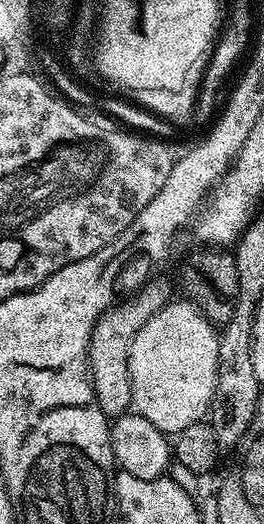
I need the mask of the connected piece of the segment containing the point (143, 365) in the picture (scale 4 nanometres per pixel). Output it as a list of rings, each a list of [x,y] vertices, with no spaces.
[[[179,298],[178,301],[167,302],[163,304],[162,309],[156,314],[152,314],[152,318],[148,318],[148,322],[144,322],[144,326],[140,326],[140,330],[136,334],[136,338],[132,338],[132,346],[128,354],[128,374],[132,382],[132,408],[135,413],[144,418],[148,418],[148,422],[152,422],[152,426],[156,426],[161,432],[167,434],[177,434],[183,432],[188,426],[199,423],[209,413],[210,403],[214,397],[216,390],[216,374],[218,373],[218,332],[215,325],[209,324],[202,316],[201,312],[195,304],[190,303],[185,298]]]

